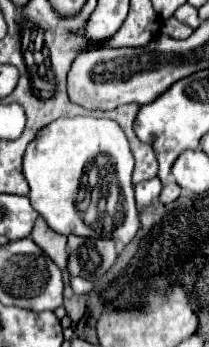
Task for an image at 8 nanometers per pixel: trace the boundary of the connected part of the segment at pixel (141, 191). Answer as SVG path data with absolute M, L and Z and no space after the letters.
M158 176L144 180L144 182L138 182L136 184L136 204L138 204L138 208L144 208L144 206L158 202L160 190L162 190L162 182L160 182Z

